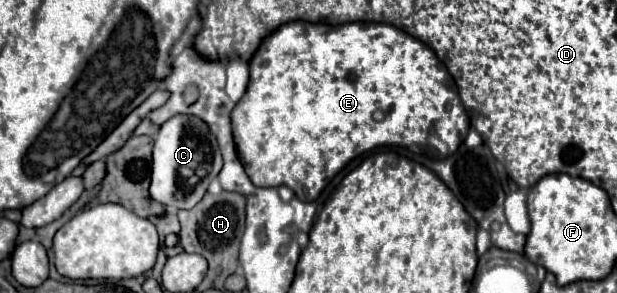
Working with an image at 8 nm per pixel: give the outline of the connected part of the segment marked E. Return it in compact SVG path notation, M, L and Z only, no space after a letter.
M289 22L275 30L255 52L253 60L249 62L251 78L245 96L237 102L237 106L231 112L231 122L233 122L233 138L237 146L237 154L245 166L247 176L255 186L261 188L277 188L277 186L289 186L295 196L301 202L311 202L317 200L321 190L325 188L327 180L333 178L347 166L353 158L379 148L379 146L403 146L403 148L423 148L429 144L431 138L431 150L437 154L437 158L447 158L447 154L453 154L457 150L457 144L465 140L469 132L469 118L467 112L461 104L461 98L455 90L455 84L451 82L451 76L443 62L435 56L431 48L427 48L423 42L417 38L405 34L403 30L391 26L391 24L365 24L365 22L355 22L355 24L341 24L341 26L325 26L325 24L309 24L309 22Z

